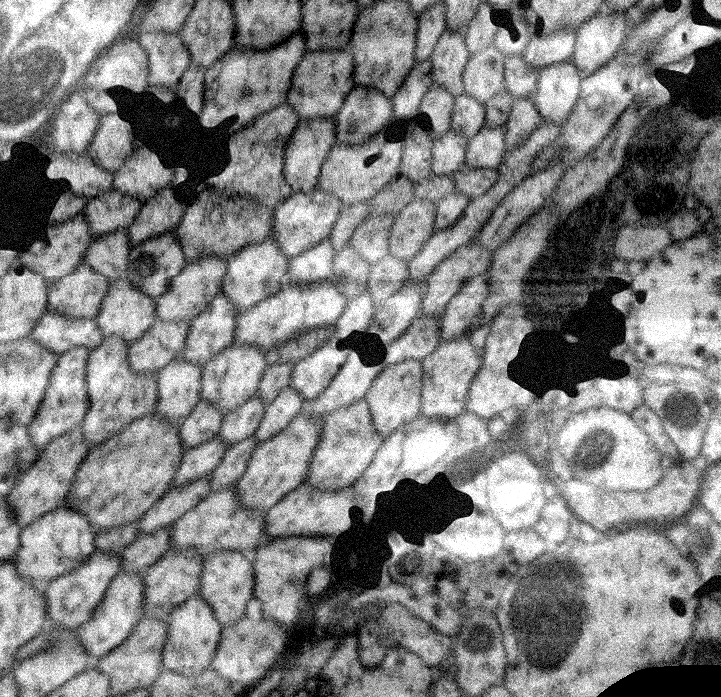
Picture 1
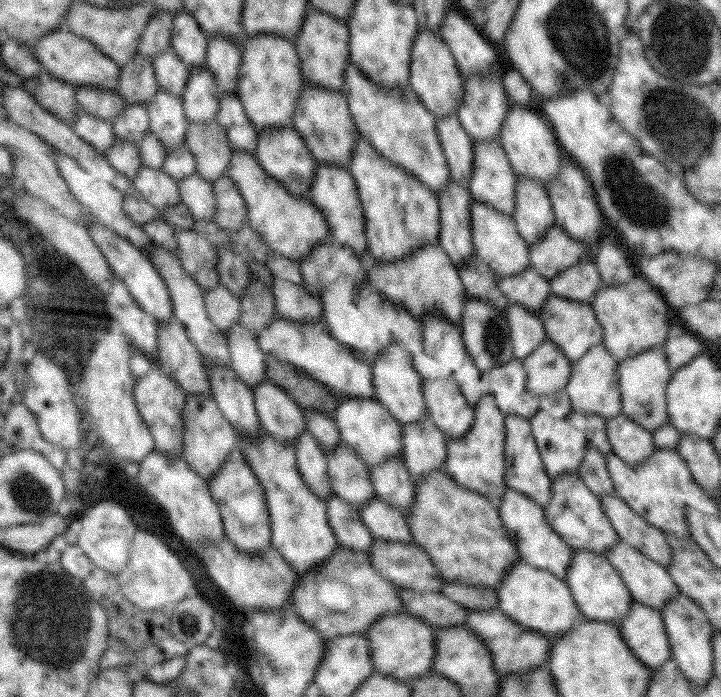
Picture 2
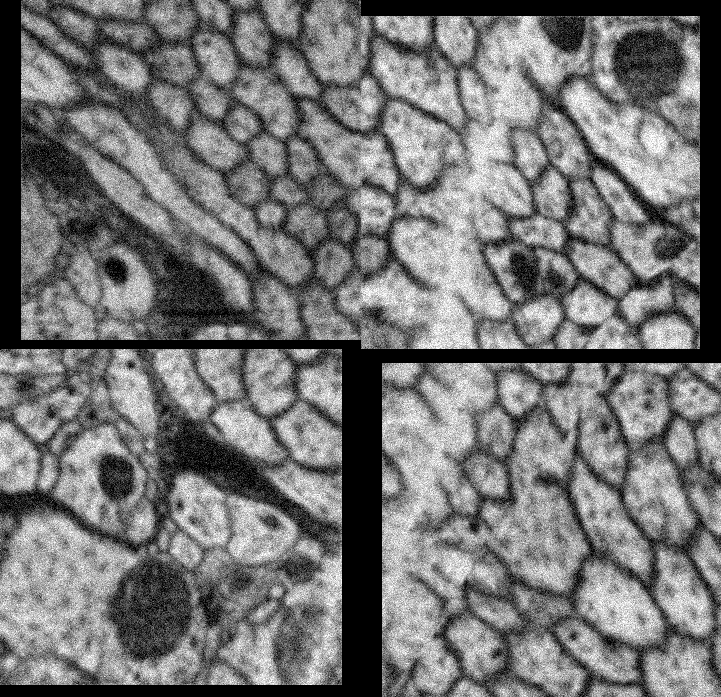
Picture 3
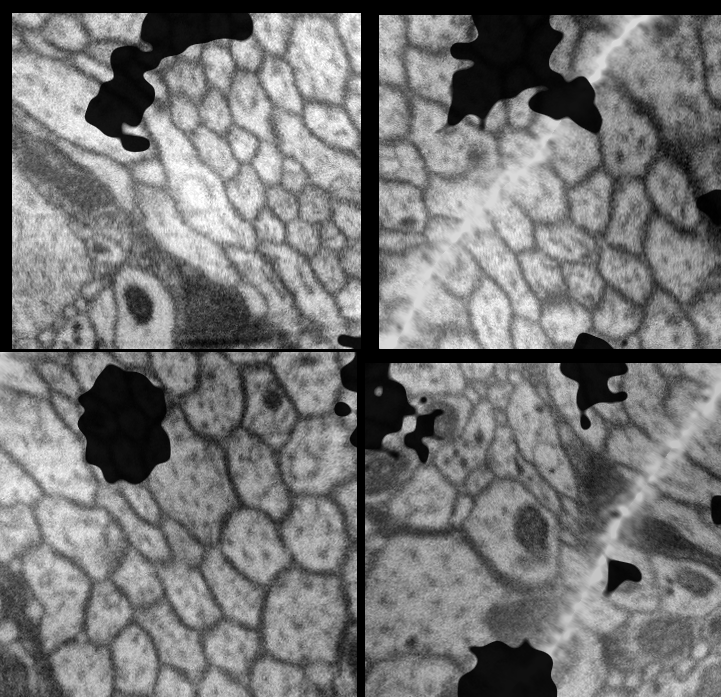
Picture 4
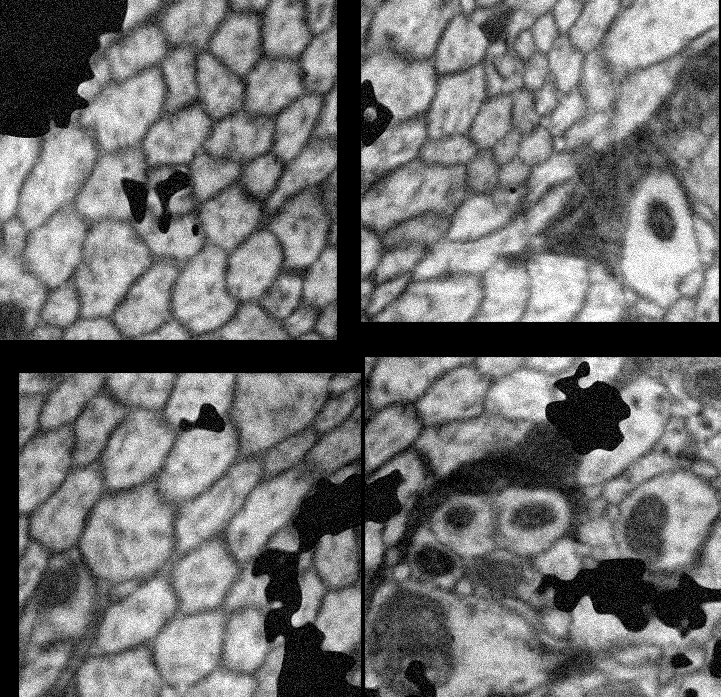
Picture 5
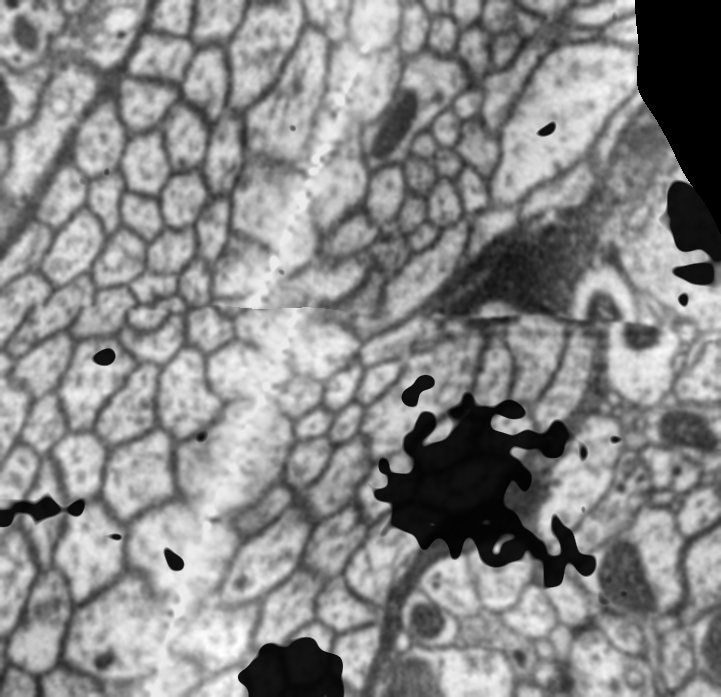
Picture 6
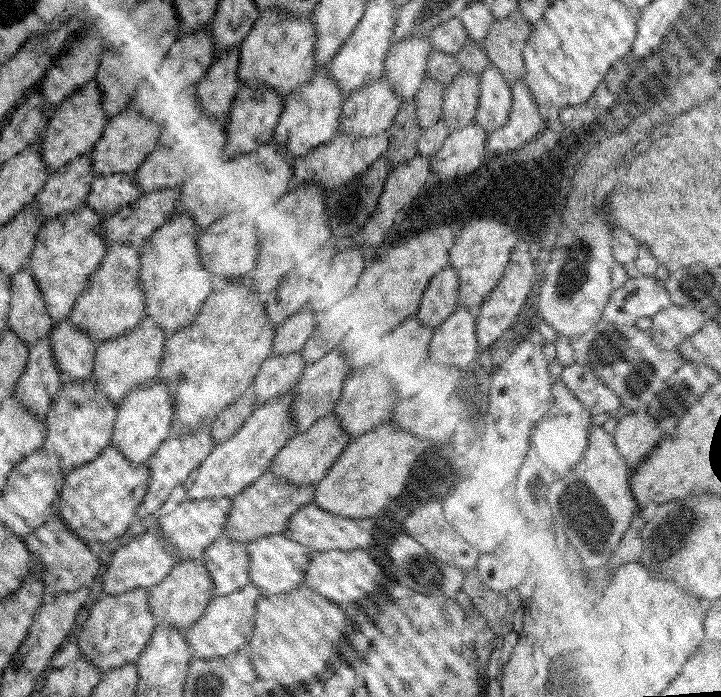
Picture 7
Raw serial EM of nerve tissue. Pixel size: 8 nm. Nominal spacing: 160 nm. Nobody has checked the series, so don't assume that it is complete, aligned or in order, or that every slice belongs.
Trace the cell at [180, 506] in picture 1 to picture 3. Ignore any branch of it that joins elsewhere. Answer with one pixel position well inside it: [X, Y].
[480, 570]

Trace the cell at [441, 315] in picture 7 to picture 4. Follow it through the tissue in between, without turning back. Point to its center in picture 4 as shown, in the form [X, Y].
[642, 387]

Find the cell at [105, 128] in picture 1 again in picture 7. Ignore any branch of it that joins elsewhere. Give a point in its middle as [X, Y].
[150, 30]

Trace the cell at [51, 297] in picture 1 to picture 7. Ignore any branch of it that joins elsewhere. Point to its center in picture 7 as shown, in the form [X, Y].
[113, 190]

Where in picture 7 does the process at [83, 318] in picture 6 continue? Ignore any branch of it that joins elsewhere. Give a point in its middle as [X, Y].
[68, 186]

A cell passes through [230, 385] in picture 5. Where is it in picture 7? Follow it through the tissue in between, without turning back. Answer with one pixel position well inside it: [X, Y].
[128, 363]

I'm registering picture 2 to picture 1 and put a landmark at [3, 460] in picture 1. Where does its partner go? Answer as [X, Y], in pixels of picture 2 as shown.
[592, 531]

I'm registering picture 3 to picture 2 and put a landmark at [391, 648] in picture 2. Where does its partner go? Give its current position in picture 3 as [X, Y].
[492, 667]

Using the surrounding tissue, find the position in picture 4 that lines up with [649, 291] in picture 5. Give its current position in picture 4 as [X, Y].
[499, 368]

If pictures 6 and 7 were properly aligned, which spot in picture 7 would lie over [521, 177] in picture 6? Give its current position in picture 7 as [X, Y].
[526, 100]

